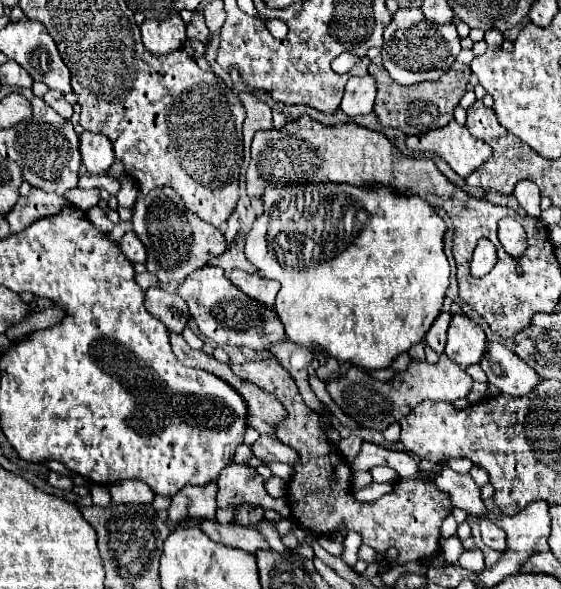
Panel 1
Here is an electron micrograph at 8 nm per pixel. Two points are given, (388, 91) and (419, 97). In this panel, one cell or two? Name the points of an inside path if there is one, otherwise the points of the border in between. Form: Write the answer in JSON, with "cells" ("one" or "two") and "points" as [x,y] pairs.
{"cells":"one","points":[[402,100]]}

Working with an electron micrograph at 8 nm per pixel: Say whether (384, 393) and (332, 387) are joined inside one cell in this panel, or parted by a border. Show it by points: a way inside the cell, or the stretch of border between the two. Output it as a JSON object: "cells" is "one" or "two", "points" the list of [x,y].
{"cells":"one","points":[[359,390]]}

